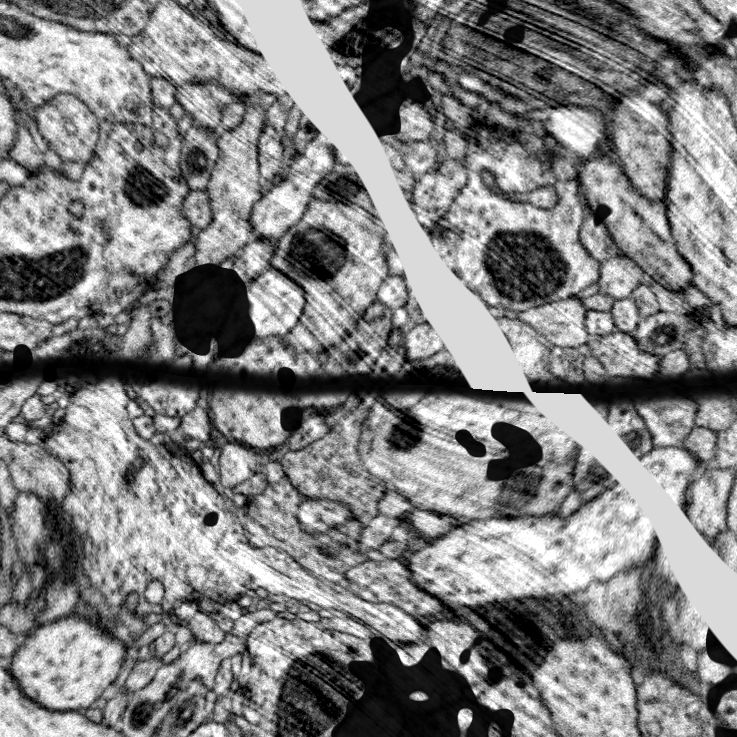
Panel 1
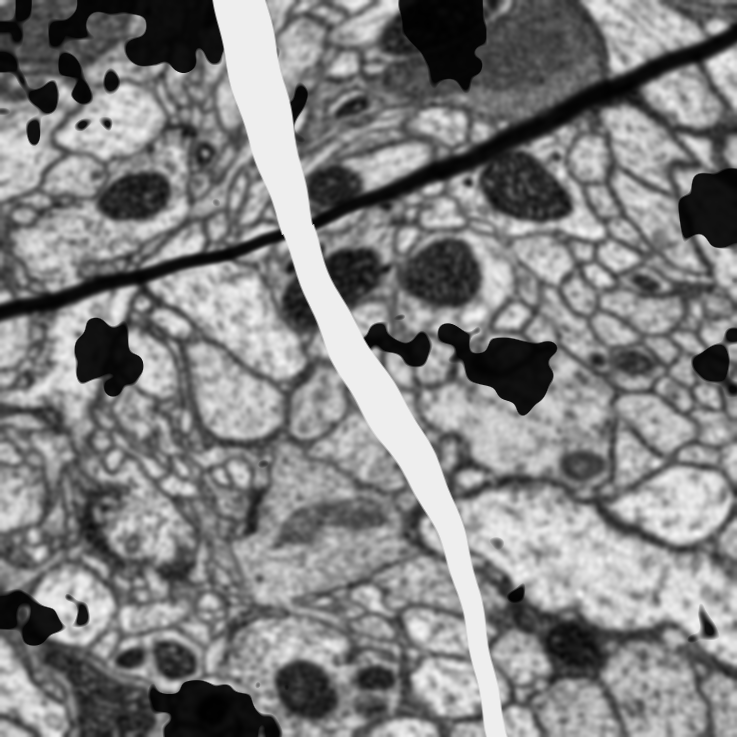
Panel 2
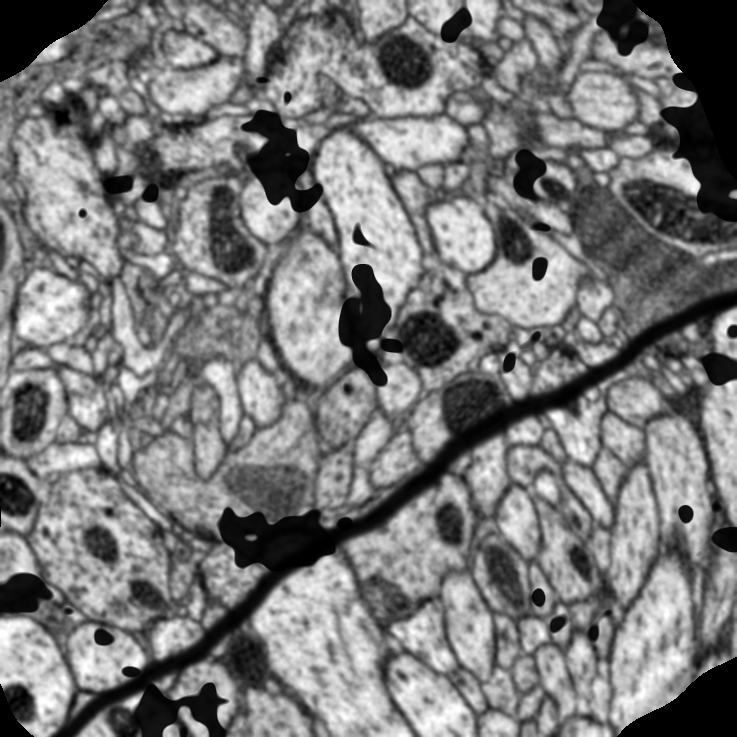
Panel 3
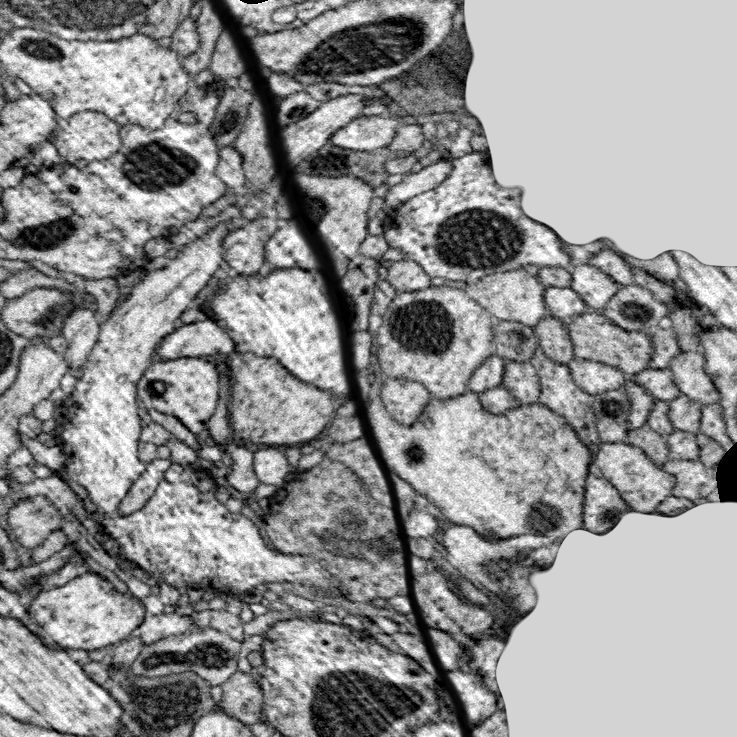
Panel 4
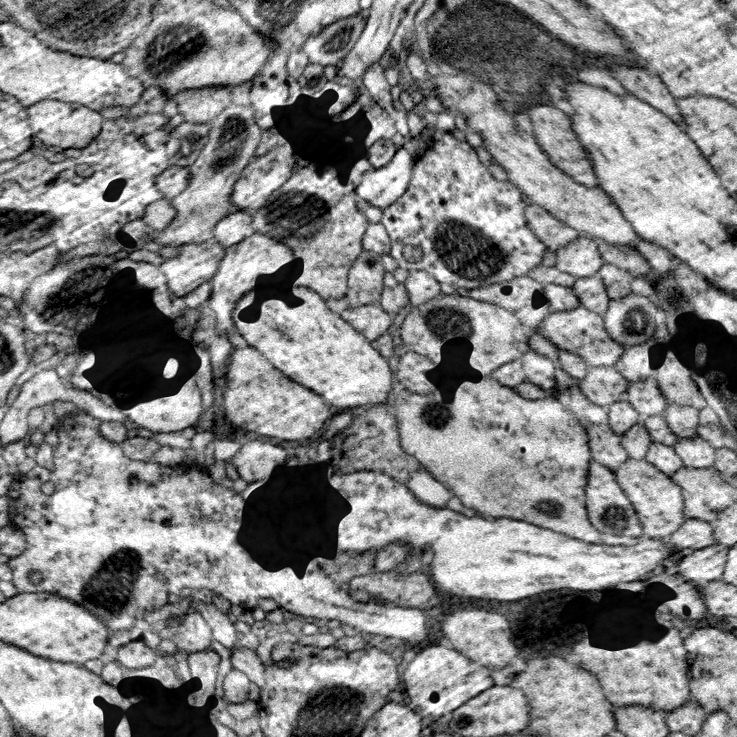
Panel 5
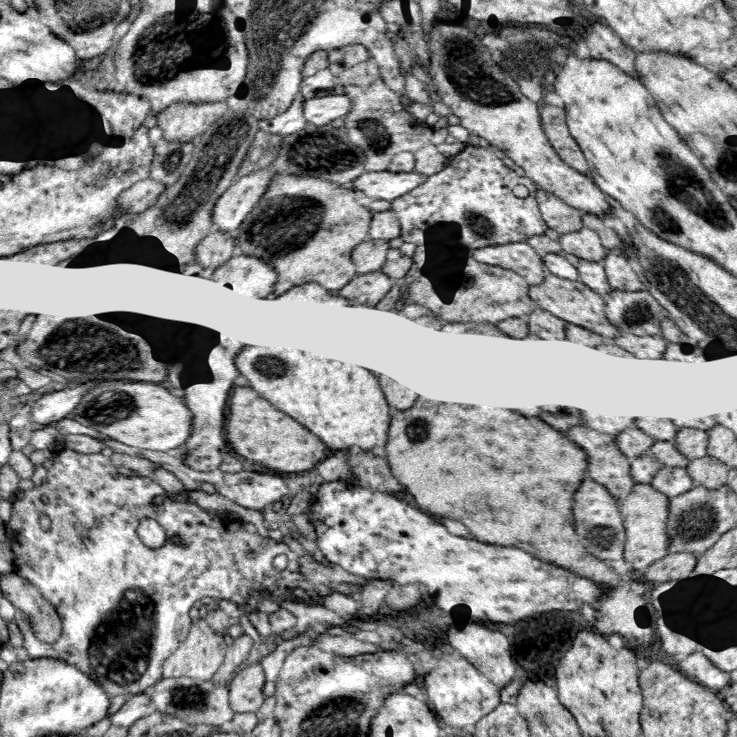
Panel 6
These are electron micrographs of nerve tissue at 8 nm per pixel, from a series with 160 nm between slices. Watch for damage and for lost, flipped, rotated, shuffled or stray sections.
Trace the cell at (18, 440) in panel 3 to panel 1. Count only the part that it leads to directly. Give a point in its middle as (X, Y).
(147, 710)

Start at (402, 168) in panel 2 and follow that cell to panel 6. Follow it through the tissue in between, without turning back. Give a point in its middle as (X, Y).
(306, 225)

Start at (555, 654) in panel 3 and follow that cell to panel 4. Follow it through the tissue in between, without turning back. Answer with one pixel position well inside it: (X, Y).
(685, 413)

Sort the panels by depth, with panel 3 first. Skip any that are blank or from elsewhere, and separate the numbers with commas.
3, 2, 4, 1, 5, 6

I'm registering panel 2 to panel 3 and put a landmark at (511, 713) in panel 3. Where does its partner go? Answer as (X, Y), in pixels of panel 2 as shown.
(735, 426)

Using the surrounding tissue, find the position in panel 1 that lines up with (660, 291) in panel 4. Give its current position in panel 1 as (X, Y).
(690, 315)

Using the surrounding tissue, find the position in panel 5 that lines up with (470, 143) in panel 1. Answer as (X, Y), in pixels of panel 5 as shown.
(429, 139)

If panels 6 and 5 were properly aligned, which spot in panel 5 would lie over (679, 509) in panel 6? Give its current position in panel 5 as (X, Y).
(674, 488)

